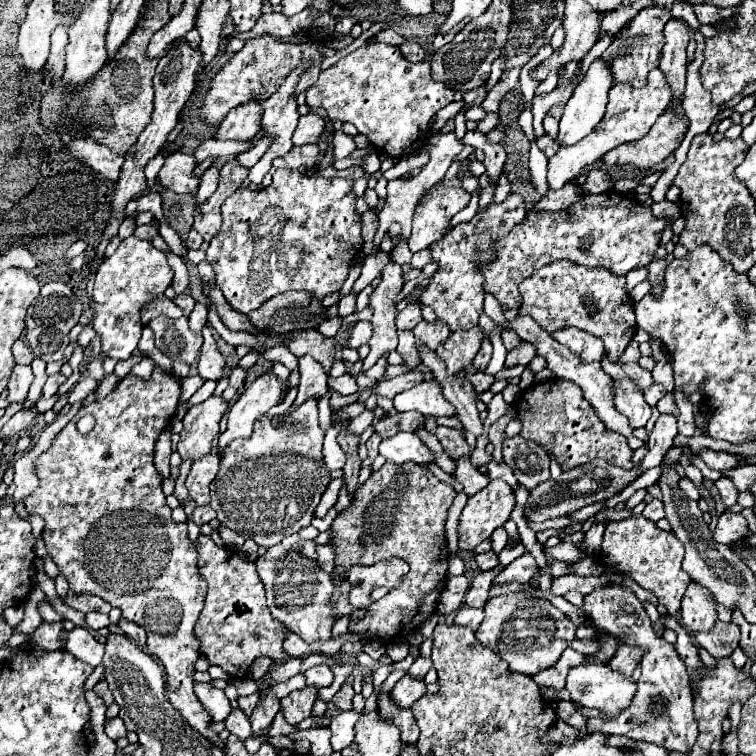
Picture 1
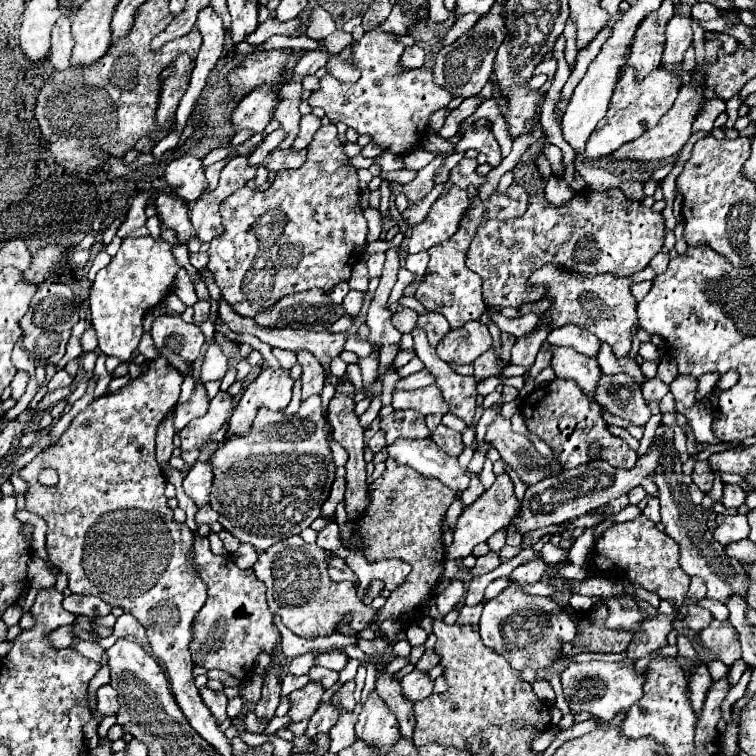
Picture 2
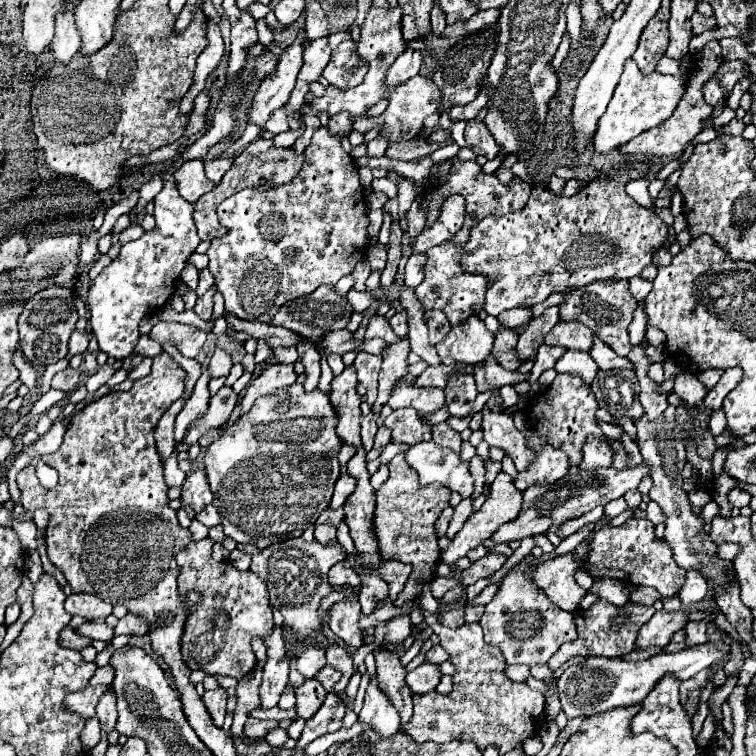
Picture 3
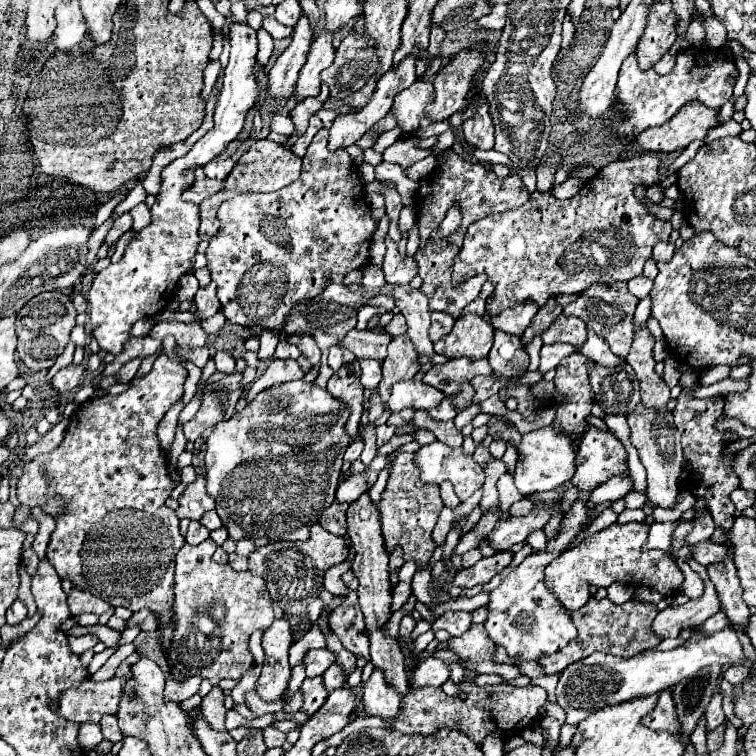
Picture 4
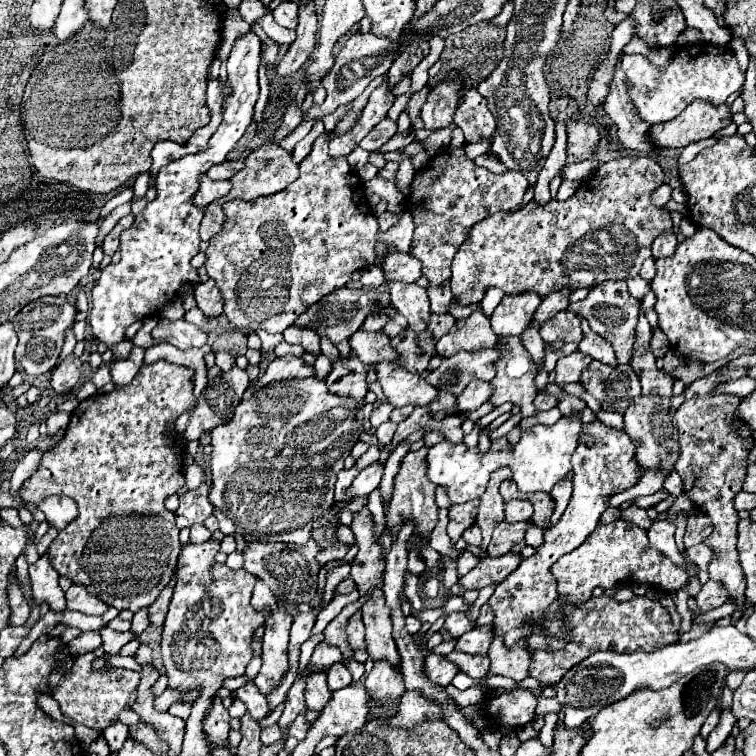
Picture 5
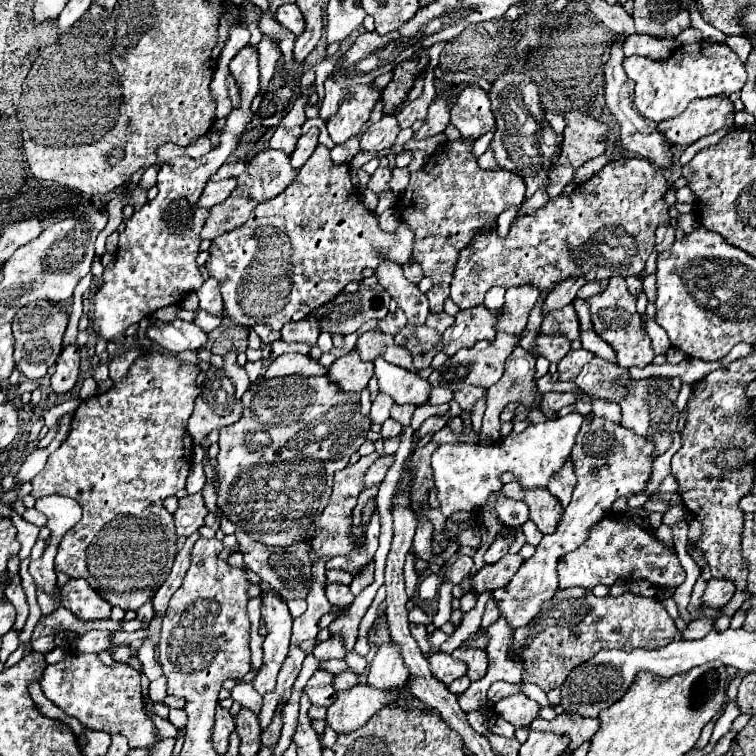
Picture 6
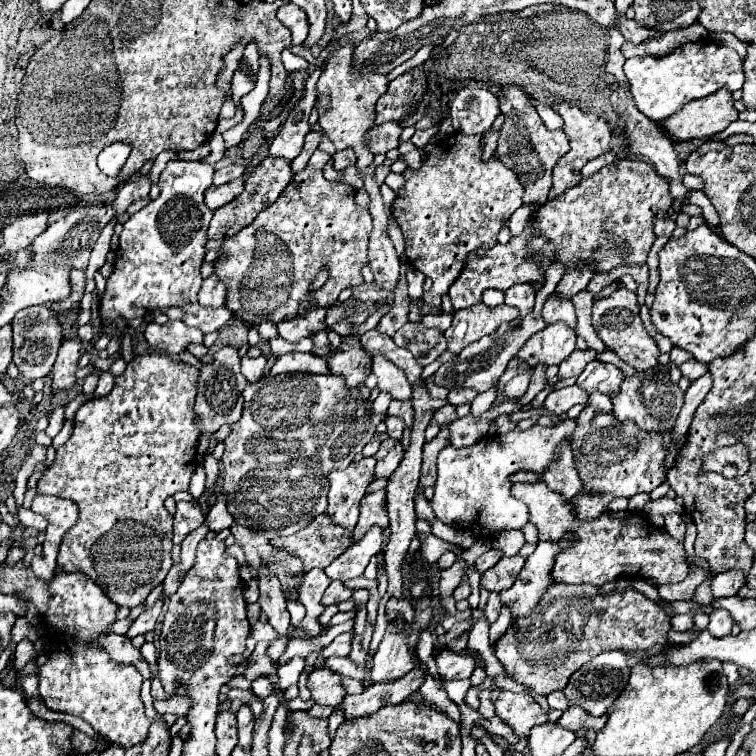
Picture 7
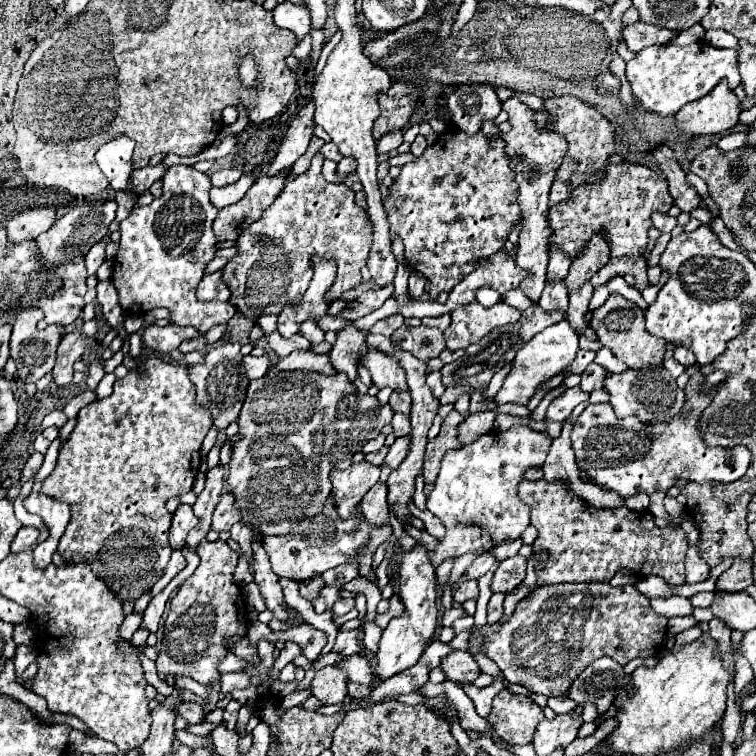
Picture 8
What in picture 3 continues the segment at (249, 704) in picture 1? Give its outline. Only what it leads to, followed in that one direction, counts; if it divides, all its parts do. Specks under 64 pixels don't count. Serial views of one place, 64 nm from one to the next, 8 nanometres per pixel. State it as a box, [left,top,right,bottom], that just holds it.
[244,717,278,738]

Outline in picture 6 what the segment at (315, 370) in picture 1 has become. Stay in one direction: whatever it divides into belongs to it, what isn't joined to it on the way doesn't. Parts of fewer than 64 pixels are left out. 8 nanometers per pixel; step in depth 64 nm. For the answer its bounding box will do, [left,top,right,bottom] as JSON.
[280,320,320,346]

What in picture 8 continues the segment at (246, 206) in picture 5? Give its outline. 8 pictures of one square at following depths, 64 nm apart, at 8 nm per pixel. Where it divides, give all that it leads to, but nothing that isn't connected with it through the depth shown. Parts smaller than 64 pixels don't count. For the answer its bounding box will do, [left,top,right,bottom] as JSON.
[222,152,370,320]

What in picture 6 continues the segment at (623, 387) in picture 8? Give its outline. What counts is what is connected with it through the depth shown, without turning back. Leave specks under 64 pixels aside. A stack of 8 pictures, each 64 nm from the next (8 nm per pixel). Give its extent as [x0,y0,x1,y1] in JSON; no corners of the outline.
[620,378,678,458]

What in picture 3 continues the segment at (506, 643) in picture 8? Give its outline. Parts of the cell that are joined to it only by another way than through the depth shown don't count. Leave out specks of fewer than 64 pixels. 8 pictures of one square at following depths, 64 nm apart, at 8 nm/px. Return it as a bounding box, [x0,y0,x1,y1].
[548,600,656,670]

